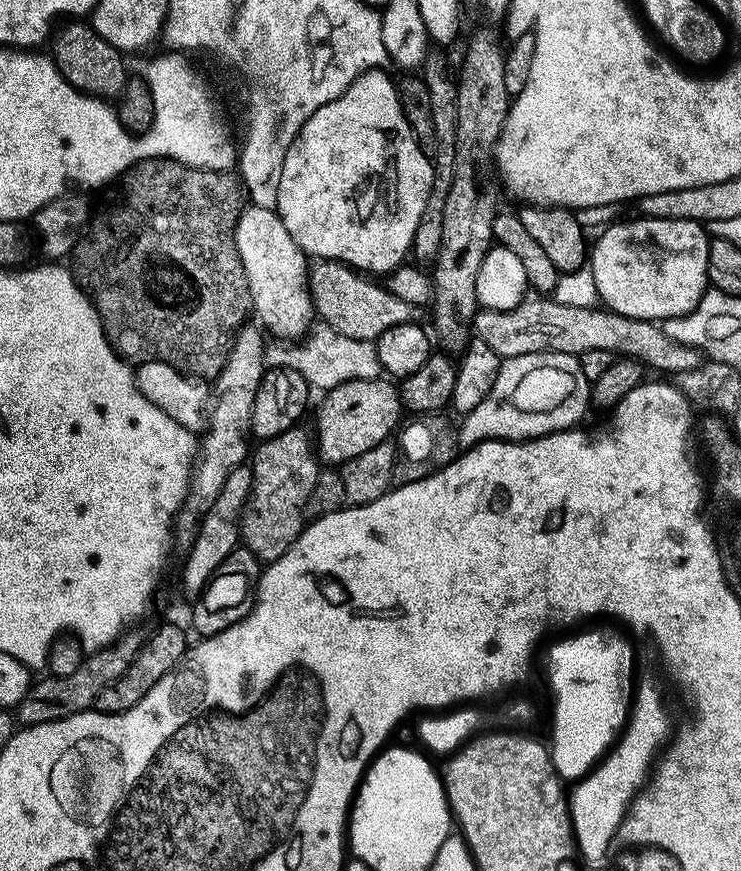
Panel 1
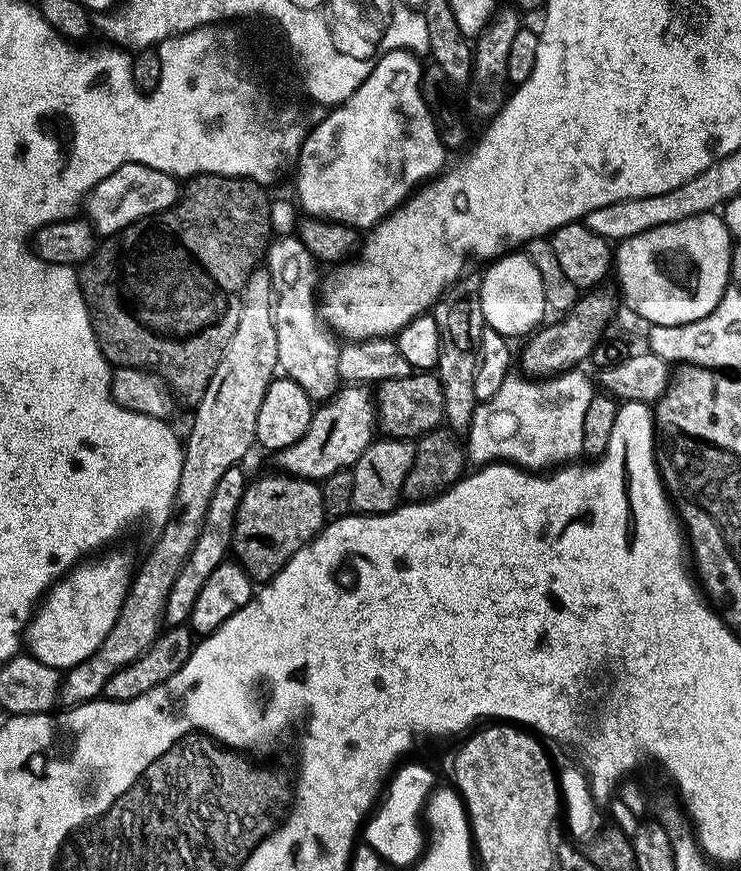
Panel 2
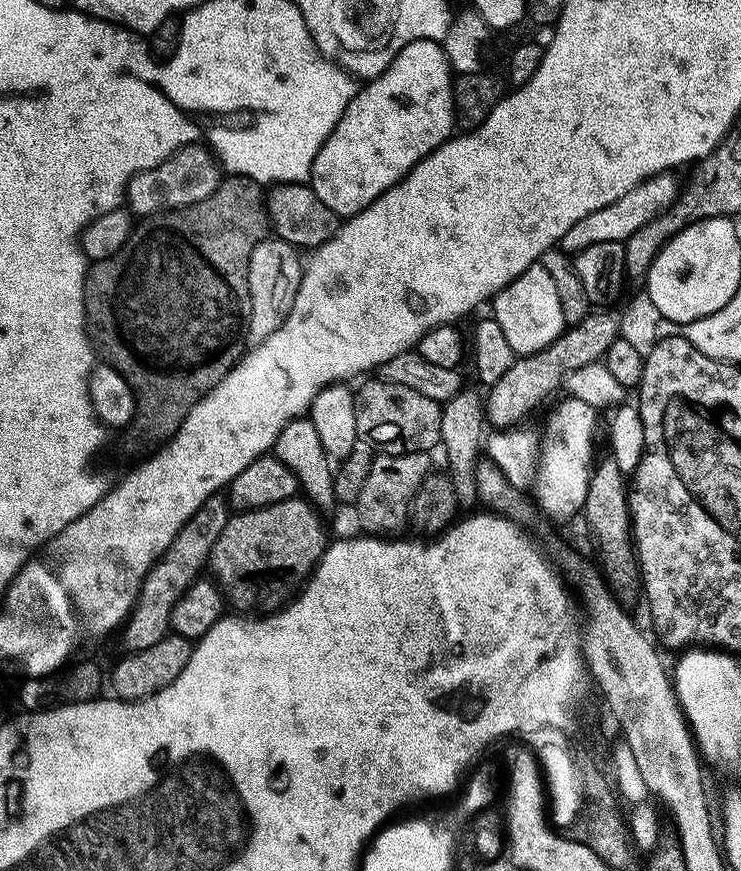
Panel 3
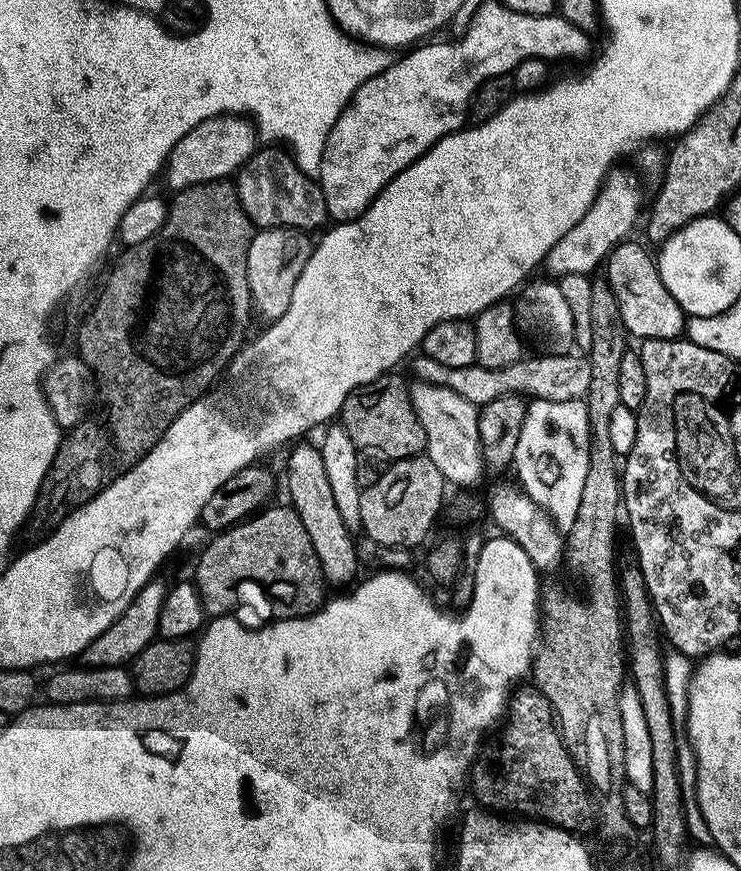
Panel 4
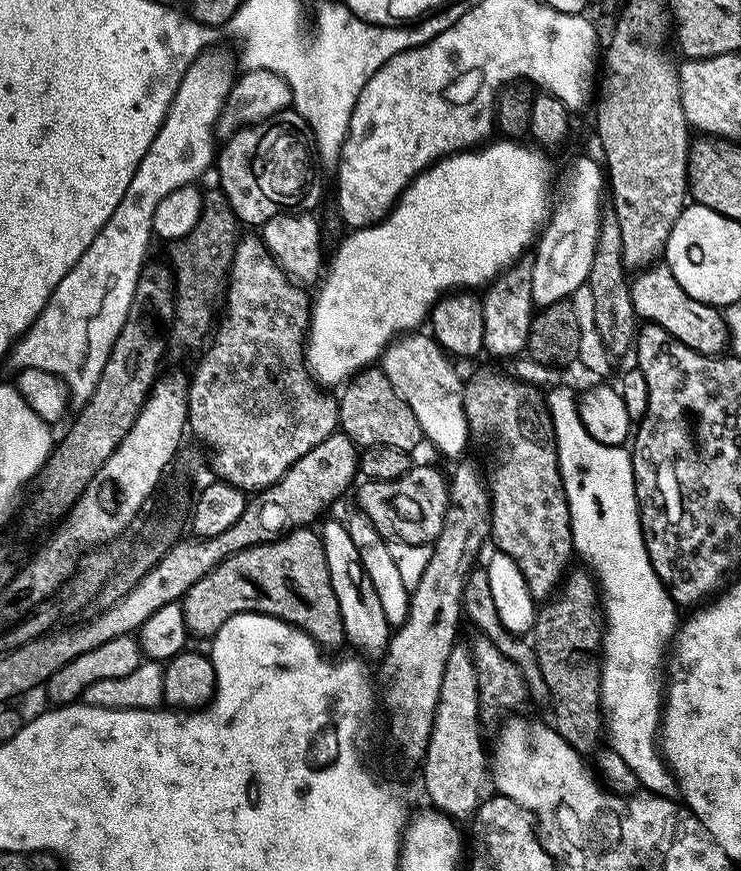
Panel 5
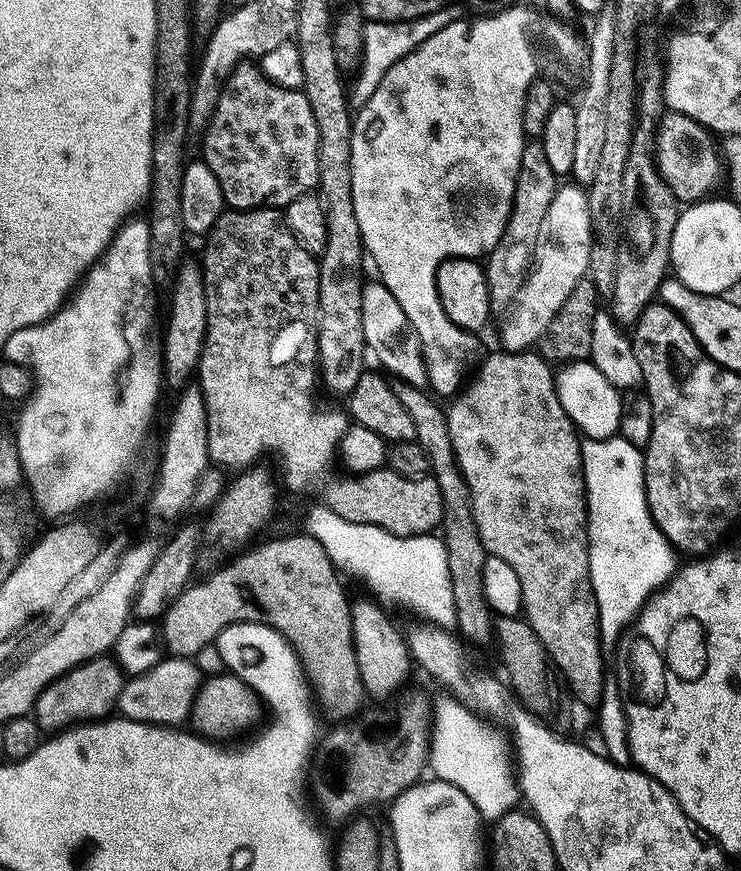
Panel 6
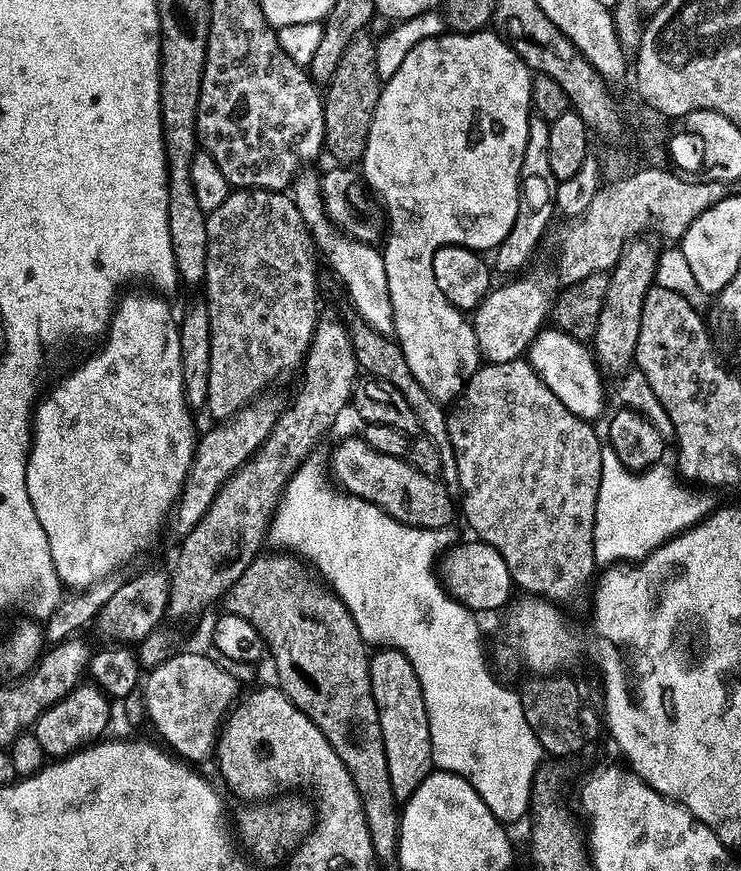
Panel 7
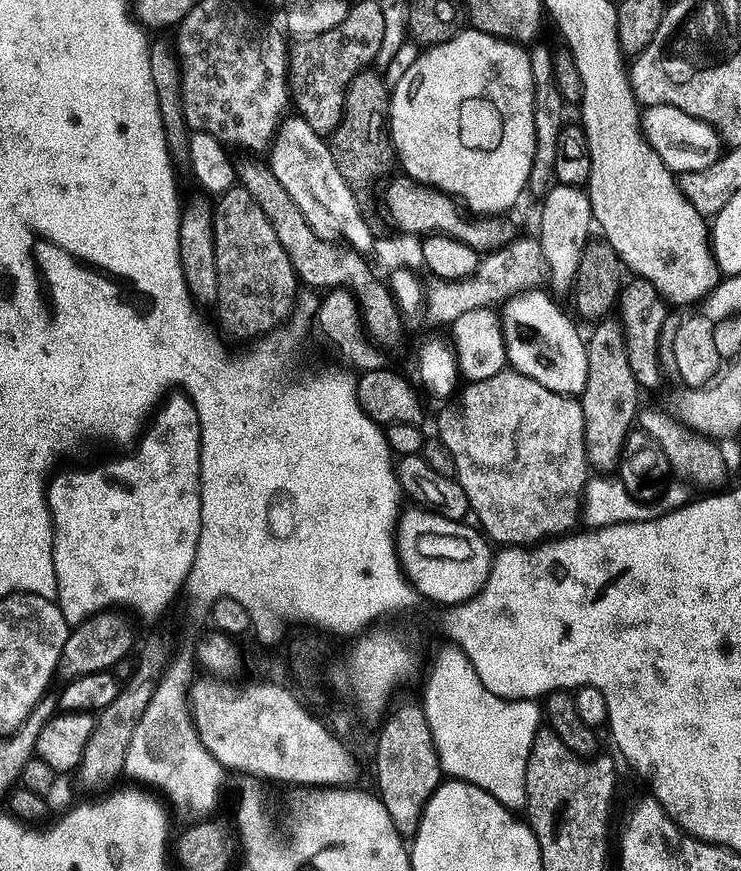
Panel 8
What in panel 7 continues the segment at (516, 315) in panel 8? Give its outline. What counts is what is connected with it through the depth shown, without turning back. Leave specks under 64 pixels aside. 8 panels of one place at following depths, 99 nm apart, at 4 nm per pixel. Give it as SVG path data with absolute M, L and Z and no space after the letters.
M544 330L528 349L526 356L533 370L540 375L542 382L554 390L556 397L578 418L589 422L596 419L604 412L604 383L602 375L591 351L588 352L581 341L561 330Z

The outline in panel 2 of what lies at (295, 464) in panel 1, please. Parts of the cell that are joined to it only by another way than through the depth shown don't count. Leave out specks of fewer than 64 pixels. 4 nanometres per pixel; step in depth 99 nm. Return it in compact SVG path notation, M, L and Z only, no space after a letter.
M275 474L276 476L264 476L261 480L253 479L249 483L246 494L242 498L242 506L238 506L238 518L236 519L236 529L234 530L234 538L232 539L232 552L239 564L248 571L248 575L256 582L270 582L277 574L285 568L286 565L294 558L294 554L301 552L312 540L316 539L321 532L324 531L326 525L329 523L330 517L327 514L327 508L323 502L323 490L317 481L314 480L300 480L297 476L290 476L287 474Z

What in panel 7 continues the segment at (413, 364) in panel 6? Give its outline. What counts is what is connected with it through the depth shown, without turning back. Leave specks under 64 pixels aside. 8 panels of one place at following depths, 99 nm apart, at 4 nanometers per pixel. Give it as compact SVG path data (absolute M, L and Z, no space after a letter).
M312 170L301 171L294 185L294 199L304 219L304 225L308 227L319 255L321 257L324 255L328 259L329 266L336 271L337 278L344 283L348 296L352 299L357 314L360 315L359 319L374 329L378 335L391 337L396 331L396 318L394 302L390 298L390 278L386 278L384 253L379 247L353 239L347 231L341 230L333 223L324 208L321 177L308 171Z

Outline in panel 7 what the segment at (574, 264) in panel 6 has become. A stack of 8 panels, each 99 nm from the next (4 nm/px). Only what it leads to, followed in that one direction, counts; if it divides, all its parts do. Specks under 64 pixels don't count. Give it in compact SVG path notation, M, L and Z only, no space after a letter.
M520 280L517 284L499 288L489 292L474 313L480 354L490 364L505 364L521 359L545 329L544 319L549 319L554 305L553 294L551 296L536 280Z

